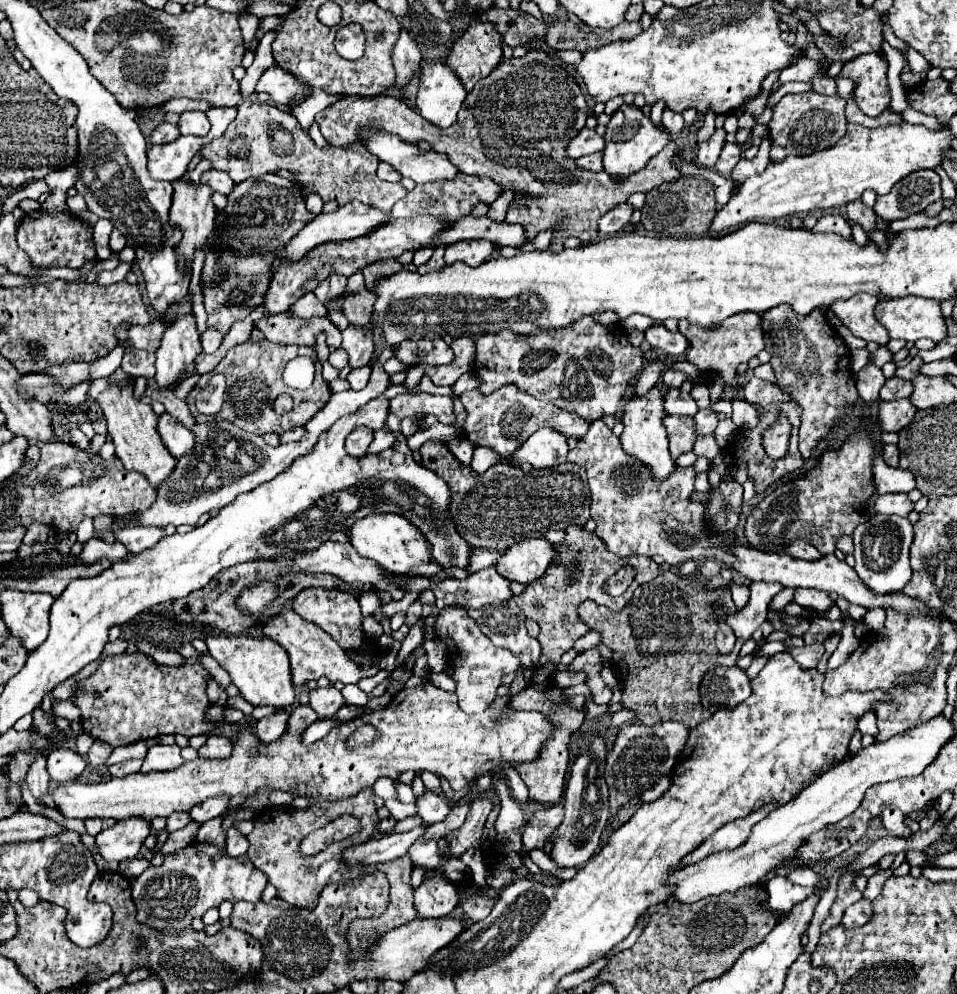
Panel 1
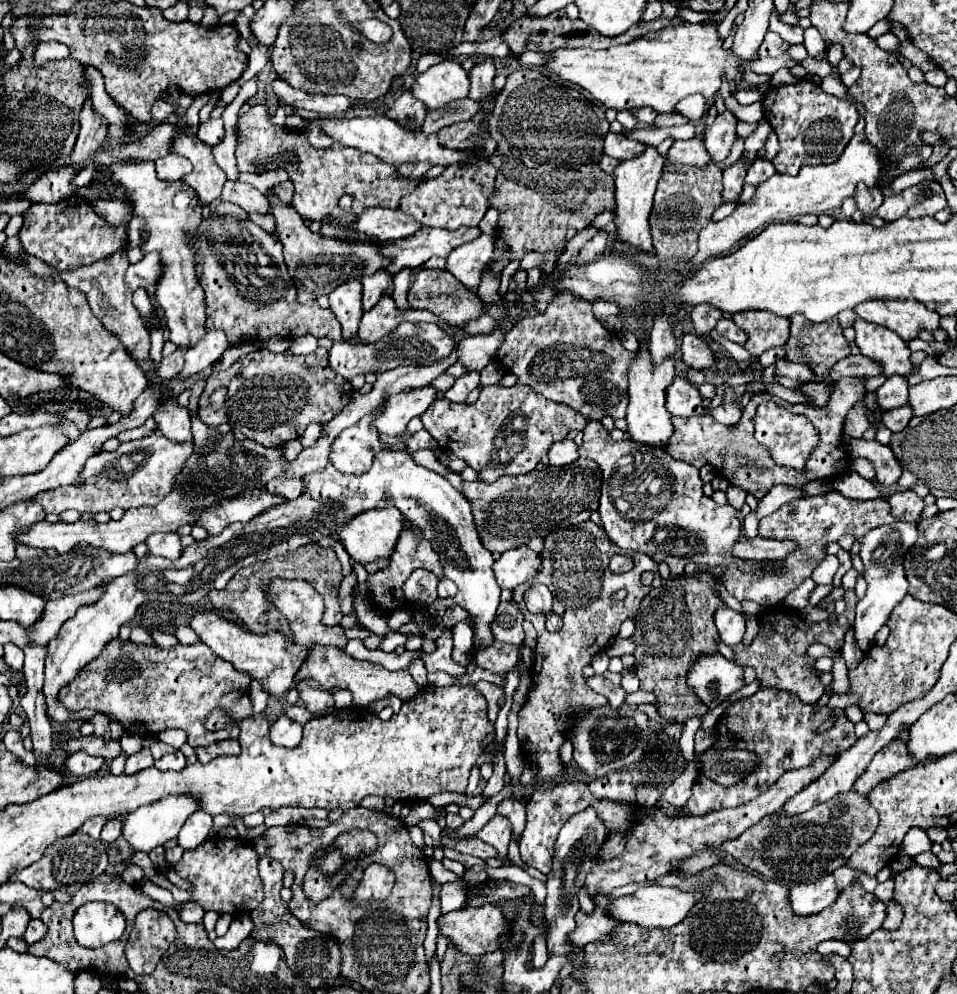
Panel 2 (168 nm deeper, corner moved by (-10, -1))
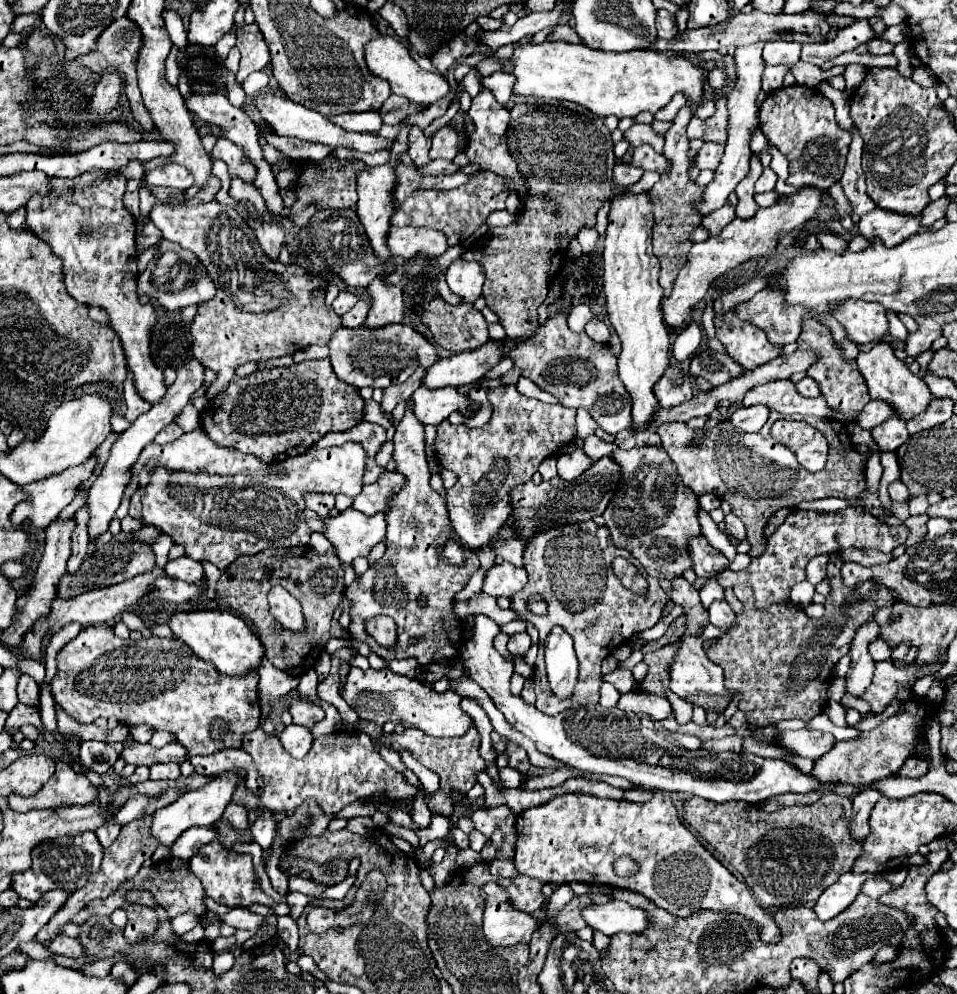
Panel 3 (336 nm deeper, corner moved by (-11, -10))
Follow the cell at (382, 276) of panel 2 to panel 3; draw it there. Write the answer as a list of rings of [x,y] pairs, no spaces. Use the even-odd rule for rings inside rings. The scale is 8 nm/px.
[[[358,300],[356,306],[342,316],[342,322],[346,328],[358,328],[364,324],[366,316],[368,316],[368,310],[370,310],[370,304],[366,300]]]

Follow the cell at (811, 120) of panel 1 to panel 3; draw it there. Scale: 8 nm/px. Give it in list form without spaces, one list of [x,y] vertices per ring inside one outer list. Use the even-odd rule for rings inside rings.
[[[800,84],[788,88],[782,86],[766,96],[764,104],[760,106],[758,118],[760,130],[766,134],[768,142],[790,160],[788,184],[796,188],[812,184],[828,190],[834,182],[842,178],[852,136],[848,130],[838,126],[832,102],[822,96],[818,88],[808,88]]]

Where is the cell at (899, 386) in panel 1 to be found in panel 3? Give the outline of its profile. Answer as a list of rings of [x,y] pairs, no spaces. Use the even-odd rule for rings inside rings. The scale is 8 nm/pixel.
[[[870,400],[870,402],[864,406],[864,410],[860,412],[858,424],[860,424],[862,428],[872,430],[874,426],[880,426],[882,422],[886,422],[886,420],[888,420],[890,416],[894,416],[894,414],[896,414],[896,410],[894,410],[892,404],[884,402],[884,400]]]

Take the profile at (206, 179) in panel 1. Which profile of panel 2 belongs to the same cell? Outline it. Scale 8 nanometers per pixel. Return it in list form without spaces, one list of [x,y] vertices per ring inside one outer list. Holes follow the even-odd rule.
[[[227,181],[223,187],[223,193],[221,193],[221,199],[239,205],[247,213],[259,213],[259,215],[271,213],[267,197],[261,191],[257,191],[255,187],[241,183],[241,181]]]

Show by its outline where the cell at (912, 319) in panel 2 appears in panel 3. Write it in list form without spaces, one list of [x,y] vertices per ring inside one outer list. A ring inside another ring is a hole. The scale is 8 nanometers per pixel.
[[[852,300],[840,306],[836,320],[846,328],[848,340],[856,344],[868,344],[874,340],[884,340],[888,336],[888,316],[880,302]]]

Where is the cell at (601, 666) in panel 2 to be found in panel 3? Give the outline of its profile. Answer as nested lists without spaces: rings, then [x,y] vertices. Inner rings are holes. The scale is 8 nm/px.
[[[603,682],[600,688],[599,704],[605,708],[613,708],[617,706],[620,698],[619,692],[609,682]]]

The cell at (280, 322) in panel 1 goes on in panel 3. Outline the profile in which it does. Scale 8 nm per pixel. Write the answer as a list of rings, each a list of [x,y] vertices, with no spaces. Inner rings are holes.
[[[158,202],[152,208],[150,218],[160,228],[162,238],[180,244],[184,250],[190,250],[202,262],[202,266],[208,270],[208,276],[216,286],[216,296],[198,304],[196,318],[190,326],[194,338],[190,348],[192,356],[200,358],[208,368],[216,370],[218,374],[218,380],[214,380],[208,388],[208,398],[214,398],[216,394],[226,390],[230,378],[234,376],[240,364],[250,360],[268,360],[276,356],[294,354],[294,350],[310,344],[326,346],[334,330],[342,326],[342,318],[324,304],[324,298],[310,300],[310,290],[314,282],[326,280],[306,274],[306,270],[296,264],[284,266],[278,260],[270,260],[260,248],[256,236],[252,234],[252,228],[244,222],[236,208],[222,206],[218,202],[208,202],[204,206],[170,206]]]

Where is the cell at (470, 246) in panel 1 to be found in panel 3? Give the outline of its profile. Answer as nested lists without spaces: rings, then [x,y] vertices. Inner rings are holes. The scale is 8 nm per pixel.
[[[456,258],[456,262],[452,262],[446,270],[446,282],[462,302],[474,302],[482,296],[484,270],[476,262]]]

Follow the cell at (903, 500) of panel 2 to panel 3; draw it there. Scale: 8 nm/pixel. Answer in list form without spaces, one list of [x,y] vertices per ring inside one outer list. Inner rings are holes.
[[[922,494],[922,496],[910,498],[910,502],[908,502],[908,508],[910,508],[910,514],[912,514],[912,516],[920,516],[920,514],[924,514],[924,512],[926,512],[926,508],[928,508],[926,496]]]

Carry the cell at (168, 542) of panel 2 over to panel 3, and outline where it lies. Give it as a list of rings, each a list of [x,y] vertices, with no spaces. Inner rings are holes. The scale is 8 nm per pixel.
[[[180,556],[176,560],[168,560],[164,570],[166,570],[166,574],[170,574],[174,578],[180,578],[184,582],[196,582],[196,584],[200,584],[200,578],[204,576],[202,564],[192,560],[190,556]]]

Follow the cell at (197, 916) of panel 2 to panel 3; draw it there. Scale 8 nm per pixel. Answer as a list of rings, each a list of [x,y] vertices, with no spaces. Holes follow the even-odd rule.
[[[184,912],[184,914],[176,916],[176,918],[172,918],[172,930],[180,936],[180,934],[186,934],[188,930],[192,930],[198,922],[200,922],[200,918],[196,914]]]

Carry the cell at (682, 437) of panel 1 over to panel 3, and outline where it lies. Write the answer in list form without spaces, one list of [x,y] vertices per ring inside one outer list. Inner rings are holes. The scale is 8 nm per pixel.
[[[772,411],[766,426],[754,434],[736,432],[732,430],[728,420],[722,420],[714,428],[706,430],[698,442],[694,442],[698,430],[688,428],[688,424],[684,422],[666,422],[666,424],[660,424],[656,430],[670,460],[676,464],[678,474],[682,476],[684,484],[696,496],[712,492],[732,506],[732,512],[746,526],[748,542],[752,546],[750,548],[752,556],[762,554],[764,544],[766,544],[762,540],[762,528],[766,526],[766,522],[776,510],[784,506],[796,506],[804,500],[820,500],[828,496],[848,498],[854,502],[852,506],[860,506],[856,504],[856,498],[866,488],[864,484],[866,456],[860,456],[856,448],[850,446],[850,436],[842,422],[834,418],[804,416],[804,420],[812,424],[814,428],[818,428],[830,444],[828,462],[824,470],[812,474],[796,462],[796,456],[786,446],[780,446],[778,442],[772,440],[771,426],[780,418],[782,414]]]

